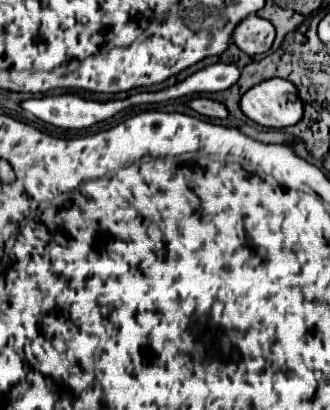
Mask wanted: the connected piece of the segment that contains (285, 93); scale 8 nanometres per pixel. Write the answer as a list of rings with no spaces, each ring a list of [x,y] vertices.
[[[271,78],[253,86],[241,98],[241,110],[265,128],[287,128],[303,118],[303,102],[289,80]]]

